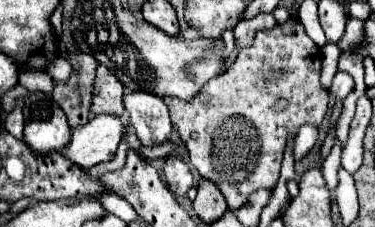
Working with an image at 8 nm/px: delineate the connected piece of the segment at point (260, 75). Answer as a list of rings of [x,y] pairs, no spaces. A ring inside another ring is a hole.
[[[290,17],[286,23],[272,27],[270,31],[258,31],[252,47],[238,53],[232,67],[210,79],[202,91],[190,101],[172,99],[170,119],[176,123],[180,139],[188,147],[190,163],[204,179],[210,179],[224,193],[230,209],[240,209],[248,203],[248,197],[258,189],[274,189],[284,145],[290,135],[296,135],[300,125],[320,125],[328,111],[328,93],[320,87],[320,65],[322,53],[316,43],[306,35],[304,25],[298,17]],[[198,133],[196,139],[190,135]]]

